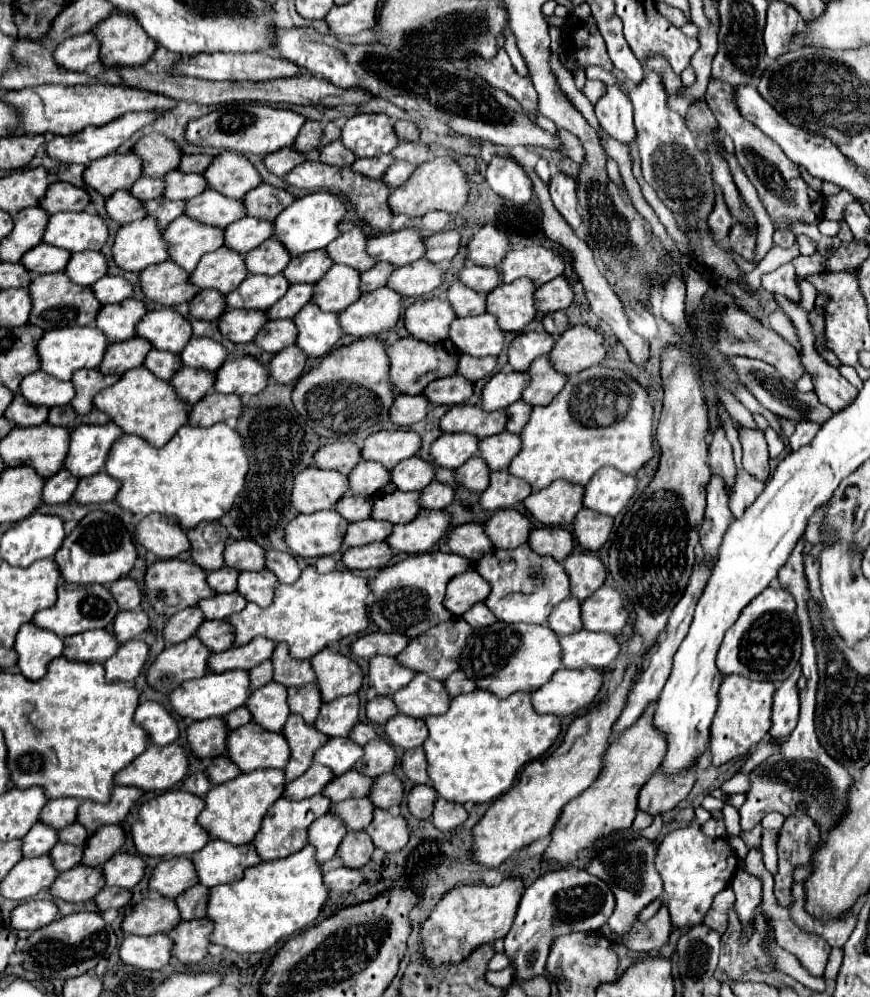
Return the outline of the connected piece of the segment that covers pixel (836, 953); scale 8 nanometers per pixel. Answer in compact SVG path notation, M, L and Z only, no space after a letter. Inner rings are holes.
M837 947L832 948L824 972L825 979L836 980L839 973L839 969L842 964L842 960L843 960L842 948Z

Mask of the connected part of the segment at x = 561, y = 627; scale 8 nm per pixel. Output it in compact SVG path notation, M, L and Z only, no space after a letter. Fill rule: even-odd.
M568 597L560 605L556 605L556 609L552 609L552 613L548 617L548 627L558 637L580 631L582 629L582 623L580 623L580 601Z

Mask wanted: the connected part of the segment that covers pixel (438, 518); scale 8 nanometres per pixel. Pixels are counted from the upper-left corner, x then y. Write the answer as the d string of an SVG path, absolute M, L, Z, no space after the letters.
M422 509L414 521L404 525L394 525L386 543L390 549L396 549L408 555L424 553L432 549L434 543L446 535L448 525L450 525L448 513Z

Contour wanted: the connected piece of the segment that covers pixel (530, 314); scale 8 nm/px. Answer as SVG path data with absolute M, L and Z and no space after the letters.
M516 279L500 285L486 295L486 311L496 315L502 331L522 331L536 315L536 285L530 279Z

